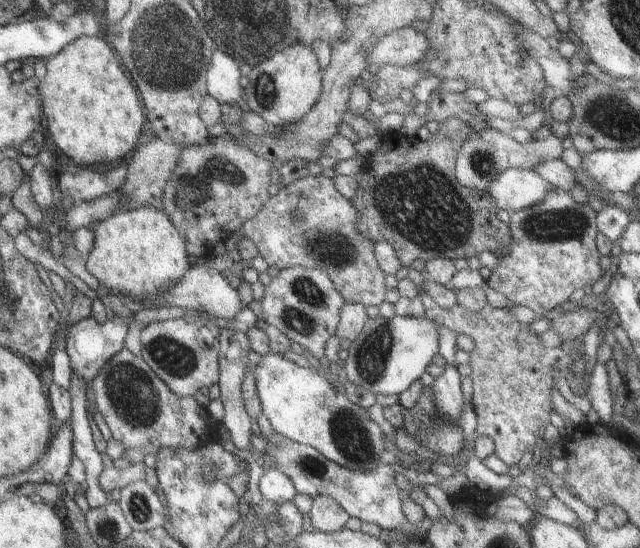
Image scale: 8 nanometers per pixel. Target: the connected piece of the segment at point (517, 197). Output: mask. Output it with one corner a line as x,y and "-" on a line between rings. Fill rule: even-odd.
509,167
492,179
485,191
495,199
498,208
505,209
512,214
540,203
554,188
555,186
545,180
537,171

